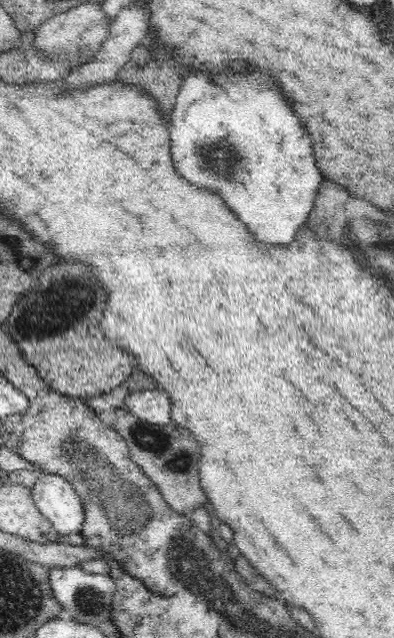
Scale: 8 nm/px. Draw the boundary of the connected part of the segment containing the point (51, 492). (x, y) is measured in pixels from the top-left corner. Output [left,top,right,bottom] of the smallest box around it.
[32,473,85,536]

